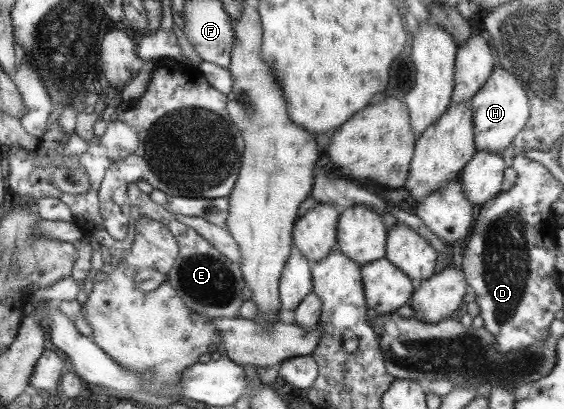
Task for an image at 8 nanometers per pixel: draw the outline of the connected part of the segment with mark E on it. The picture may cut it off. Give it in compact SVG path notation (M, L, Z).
M134 184L129 187L128 200L131 218L149 217L159 221L176 240L178 255L166 274L166 281L176 290L177 296L182 298L184 304L205 320L239 317L239 308L244 301L242 290L245 284L238 263L231 262L219 254L207 240L173 218L166 208L155 204Z

